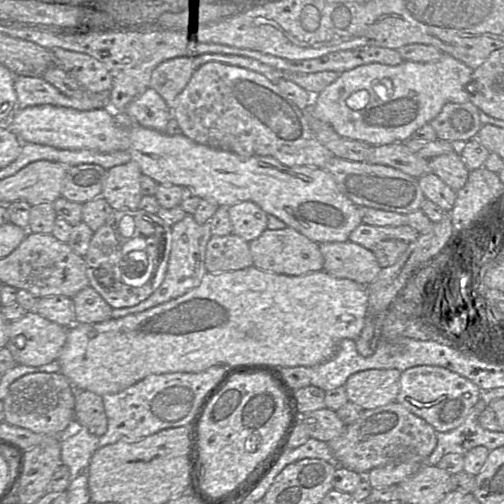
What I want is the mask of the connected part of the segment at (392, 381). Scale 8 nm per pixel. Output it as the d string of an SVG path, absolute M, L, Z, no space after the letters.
M369 369L351 375L345 383L348 400L370 410L397 400L401 372L396 369Z

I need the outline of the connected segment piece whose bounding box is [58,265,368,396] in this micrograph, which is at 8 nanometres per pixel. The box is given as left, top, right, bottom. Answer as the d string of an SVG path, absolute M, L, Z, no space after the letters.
M251 267L228 272L209 273L203 277L200 285L184 295L167 303L152 307L143 312L130 314L122 318L111 318L93 324L74 323L68 329L66 343L58 358L61 373L68 379L76 391L91 391L100 396L114 394L152 374L171 372L201 372L214 365L226 366L224 370L240 367L315 367L333 358L343 339L356 340L365 326L368 310L367 286L353 280L336 278L325 271L310 272L300 276L280 275Z

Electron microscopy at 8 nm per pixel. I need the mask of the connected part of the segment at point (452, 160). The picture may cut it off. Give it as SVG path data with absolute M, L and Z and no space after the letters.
M458 152L442 154L430 161L431 172L438 176L447 186L457 192L468 180L469 170Z

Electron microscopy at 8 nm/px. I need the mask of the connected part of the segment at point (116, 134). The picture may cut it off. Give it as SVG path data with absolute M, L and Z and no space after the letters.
M39 105L16 110L5 124L23 143L35 143L63 150L92 150L100 153L125 151L130 154L143 175L159 185L176 185L190 189L202 200L214 202L219 207L229 208L242 202L253 202L266 214L283 221L317 244L325 242L345 242L350 233L362 221L359 206L347 198L338 188L333 176L325 169L292 166L288 167L273 157L241 157L235 153L212 149L198 144L184 135L169 136L165 133L146 129L138 125L130 128L120 126L109 109L78 111L52 105Z

